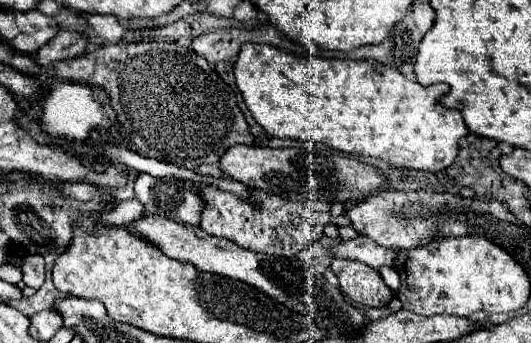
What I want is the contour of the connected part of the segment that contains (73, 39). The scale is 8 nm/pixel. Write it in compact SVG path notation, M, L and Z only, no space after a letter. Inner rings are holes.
M62 29L48 43L50 43L48 49L42 49L42 51L38 49L38 53L36 53L36 59L38 59L40 65L48 65L48 63L54 63L54 61L60 61L60 59L70 59L70 57L76 57L76 55L82 55L86 51L88 39L80 33Z

